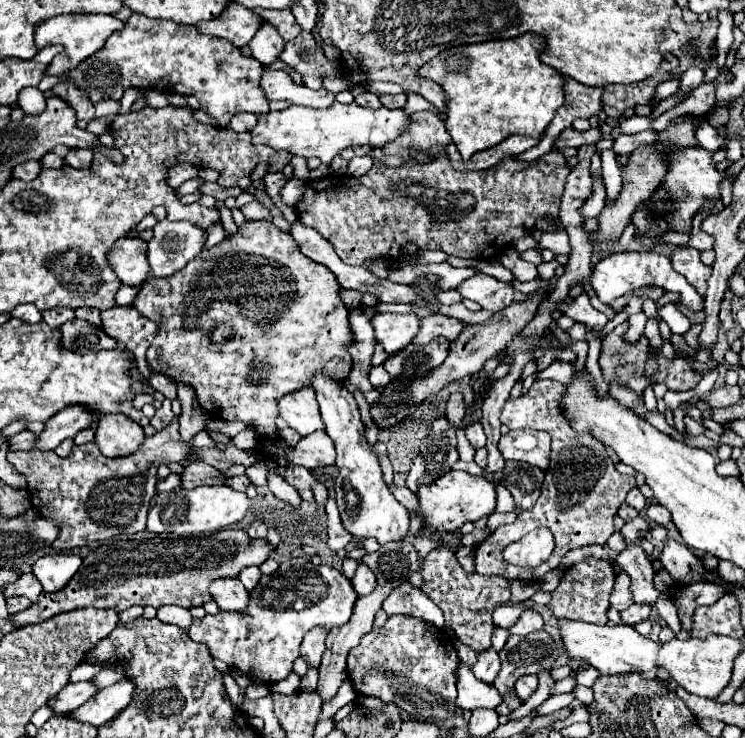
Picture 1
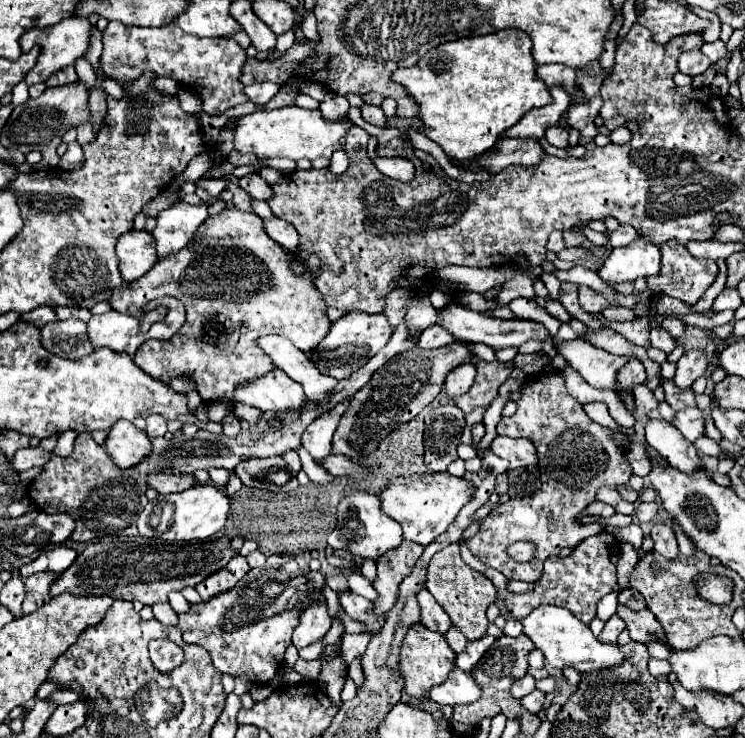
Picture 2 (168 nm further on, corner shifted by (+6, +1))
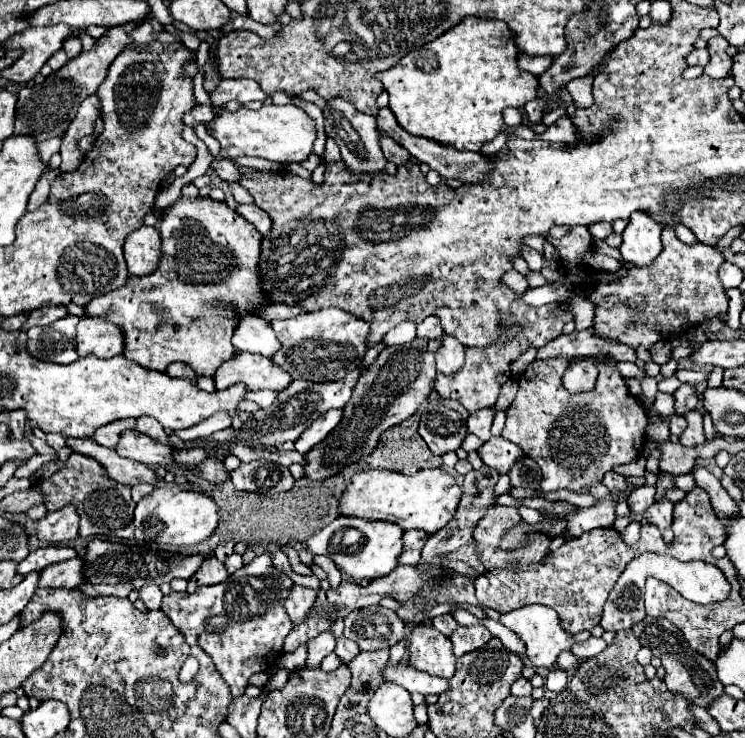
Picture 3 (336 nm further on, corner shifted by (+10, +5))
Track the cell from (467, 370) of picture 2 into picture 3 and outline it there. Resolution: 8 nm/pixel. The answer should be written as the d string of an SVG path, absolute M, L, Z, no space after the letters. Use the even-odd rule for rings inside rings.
M443 335L441 349L437 351L437 371L443 375L453 375L465 363L465 347L457 343L451 335Z

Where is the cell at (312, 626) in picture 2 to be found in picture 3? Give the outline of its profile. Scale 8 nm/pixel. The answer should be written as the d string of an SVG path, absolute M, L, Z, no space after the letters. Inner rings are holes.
M299 585L293 587L291 595L285 599L285 609L293 625L299 625L309 617L311 609L315 607L315 601L317 601L317 591L309 587L299 587Z

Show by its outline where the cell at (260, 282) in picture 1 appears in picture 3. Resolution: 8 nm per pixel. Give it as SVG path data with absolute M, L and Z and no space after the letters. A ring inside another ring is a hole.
M181 197L173 207L163 213L161 225L161 259L159 267L143 277L129 277L127 283L115 291L99 295L87 305L89 315L99 315L117 323L125 335L125 357L141 367L165 371L173 361L187 363L197 375L213 377L221 363L233 359L239 351L233 347L231 337L239 325L239 313L255 313L271 303L271 295L265 295L259 275L261 239L263 235L253 229L253 223L245 221L227 203L213 201L211 197ZM155 305L165 305L167 315L159 319L153 313Z

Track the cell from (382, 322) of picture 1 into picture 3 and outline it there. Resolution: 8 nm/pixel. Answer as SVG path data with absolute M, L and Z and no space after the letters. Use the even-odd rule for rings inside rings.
M337 307L305 313L295 319L273 321L271 325L277 333L277 339L281 339L281 351L273 357L273 361L289 371L293 379L305 379L315 383L339 381L345 377L351 365L361 365L367 351L369 323Z

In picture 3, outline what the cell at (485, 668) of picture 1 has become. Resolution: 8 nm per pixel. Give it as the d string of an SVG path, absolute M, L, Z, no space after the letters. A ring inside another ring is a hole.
M475 625L475 627L457 627L449 639L453 643L455 657L461 657L469 651L483 647L491 637L493 635L483 625Z

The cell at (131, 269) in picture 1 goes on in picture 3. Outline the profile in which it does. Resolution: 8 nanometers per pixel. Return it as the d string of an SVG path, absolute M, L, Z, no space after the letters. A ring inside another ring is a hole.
M139 227L125 239L123 255L127 261L129 275L145 275L151 273L159 263L159 247L161 237L157 227Z

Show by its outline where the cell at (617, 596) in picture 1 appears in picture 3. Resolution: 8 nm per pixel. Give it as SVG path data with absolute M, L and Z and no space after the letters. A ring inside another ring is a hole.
M645 617L643 621L639 621L639 623L633 625L633 633L637 635L637 639L641 639L643 647L649 647L653 651L653 655L663 661L663 667L667 671L665 685L667 685L667 689L671 693L683 695L693 705L699 705L699 707L705 707L705 709L715 699L719 699L723 695L723 685L717 683L717 679L713 677L713 663L705 655L699 655L697 651L693 651L685 643L685 639L681 637L679 629L673 623L669 623L665 619Z

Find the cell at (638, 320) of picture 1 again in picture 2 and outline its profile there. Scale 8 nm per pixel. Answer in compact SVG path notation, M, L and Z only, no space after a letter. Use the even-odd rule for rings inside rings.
M631 357L629 363L617 373L617 391L629 391L629 395L633 395L633 387L641 383L647 383L645 367L635 357Z

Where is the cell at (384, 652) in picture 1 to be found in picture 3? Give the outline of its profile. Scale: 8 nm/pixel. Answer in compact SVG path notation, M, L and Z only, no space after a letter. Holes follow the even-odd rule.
M419 625L409 639L409 665L435 677L451 679L455 673L455 655L449 639L433 625Z

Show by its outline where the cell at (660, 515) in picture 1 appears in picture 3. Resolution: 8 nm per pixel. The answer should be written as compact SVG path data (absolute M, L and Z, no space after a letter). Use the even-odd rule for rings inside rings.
M639 487L627 497L627 505L631 509L631 515L641 515L653 503L655 503L655 487Z

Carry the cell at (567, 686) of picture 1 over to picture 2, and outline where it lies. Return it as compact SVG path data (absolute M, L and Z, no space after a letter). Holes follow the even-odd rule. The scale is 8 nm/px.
M533 691L521 699L521 707L525 707L529 713L537 713L545 703L545 693Z

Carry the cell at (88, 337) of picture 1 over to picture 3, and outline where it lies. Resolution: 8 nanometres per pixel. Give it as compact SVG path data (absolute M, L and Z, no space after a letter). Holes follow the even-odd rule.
M67 315L45 327L31 327L27 331L29 353L37 359L45 359L61 365L77 361L79 359L77 347L75 347L77 323L79 323L79 317Z

